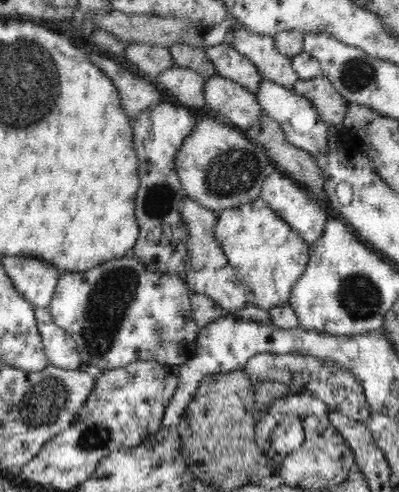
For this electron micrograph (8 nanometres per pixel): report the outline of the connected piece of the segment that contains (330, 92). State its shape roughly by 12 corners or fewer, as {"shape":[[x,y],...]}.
{"shape":[[324,75],[297,80],[327,125],[341,126],[348,103]]}

